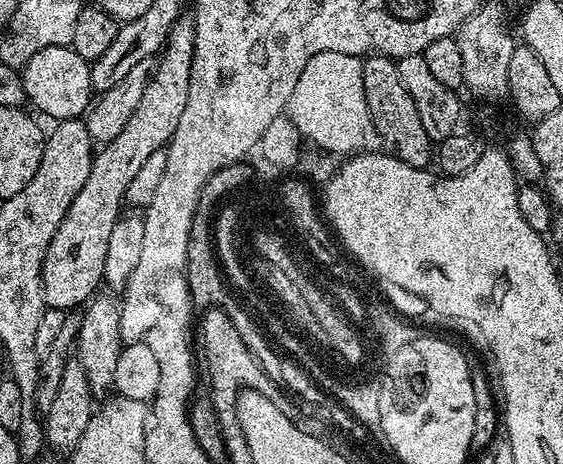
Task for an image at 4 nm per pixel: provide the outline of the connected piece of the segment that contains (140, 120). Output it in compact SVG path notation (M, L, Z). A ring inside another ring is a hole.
M181 17L172 26L164 49L155 60L152 77L142 93L142 101L138 101L138 109L130 113L130 121L126 121L122 133L93 154L90 177L86 177L86 185L78 189L78 197L70 201L70 209L66 209L66 217L62 217L62 223L46 249L40 276L44 301L49 308L71 312L76 306L79 308L87 304L101 290L106 265L106 241L121 217L126 189L130 181L134 181L138 169L146 165L150 153L167 148L174 129L178 129L178 117L182 117L186 109L195 36L191 18Z

